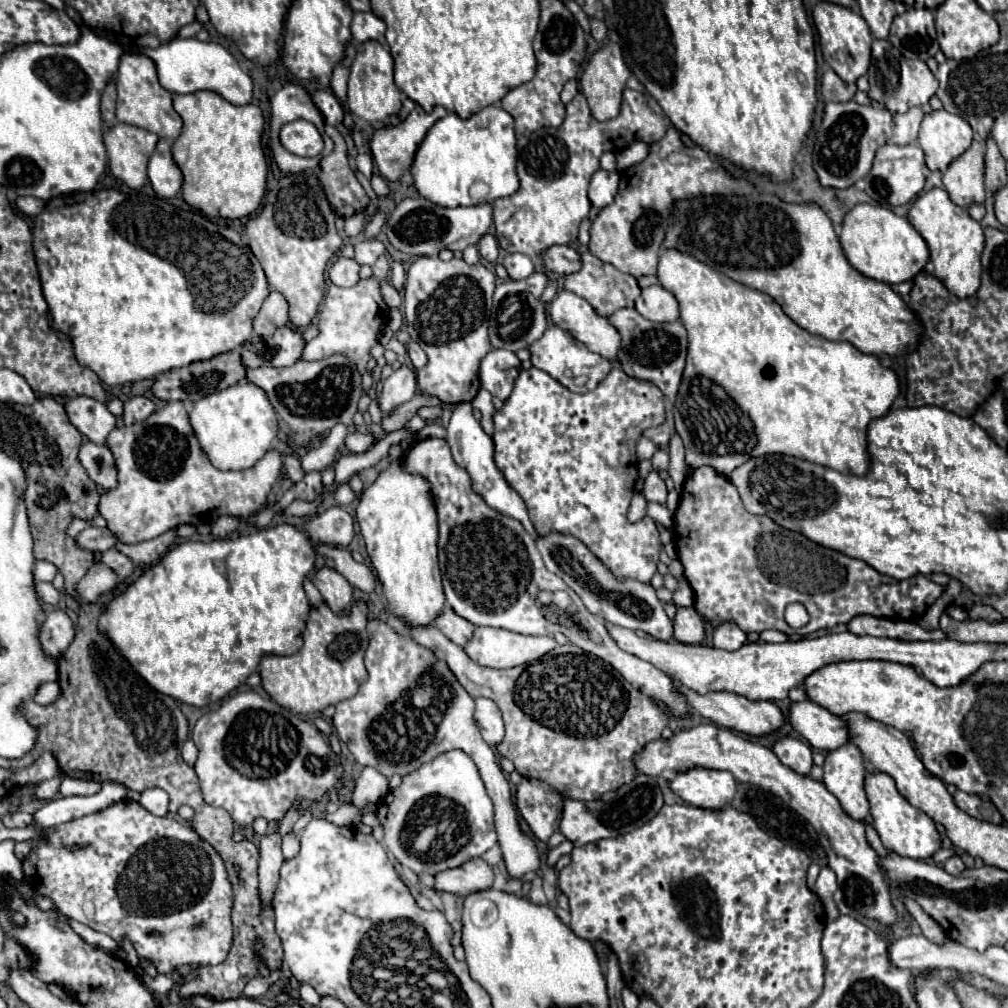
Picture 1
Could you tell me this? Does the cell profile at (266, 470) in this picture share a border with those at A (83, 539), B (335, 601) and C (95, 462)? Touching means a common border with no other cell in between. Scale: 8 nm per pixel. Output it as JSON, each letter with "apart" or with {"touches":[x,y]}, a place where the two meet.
{"A":{"touches":[113,533]},"B":"apart","C":{"touches":[116,466]}}

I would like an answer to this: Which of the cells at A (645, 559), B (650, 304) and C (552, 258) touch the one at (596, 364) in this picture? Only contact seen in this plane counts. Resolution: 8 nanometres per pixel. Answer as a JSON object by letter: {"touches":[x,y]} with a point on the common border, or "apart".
{"A":{"touches":[566,386]},"B":"apart","C":"apart"}

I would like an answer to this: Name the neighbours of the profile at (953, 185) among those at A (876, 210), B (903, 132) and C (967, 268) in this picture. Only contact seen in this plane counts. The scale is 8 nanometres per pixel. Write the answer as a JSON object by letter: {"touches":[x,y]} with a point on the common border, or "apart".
{"A":"apart","B":"apart","C":{"touches":[956,203]}}

